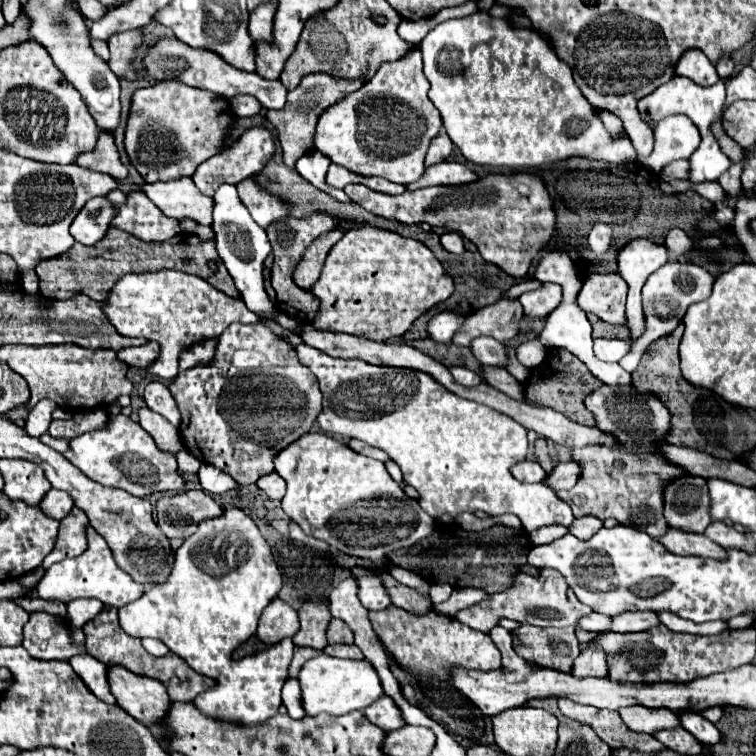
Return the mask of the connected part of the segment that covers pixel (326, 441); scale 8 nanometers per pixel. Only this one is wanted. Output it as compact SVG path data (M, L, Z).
M308 432L296 442L292 442L286 450L274 458L276 472L286 480L288 490L282 498L284 512L310 536L328 542L338 552L348 556L368 558L368 560L384 560L388 552L410 548L422 538L426 538L434 528L436 520L430 518L414 500L406 500L404 490L390 478L386 466L374 458L362 456L354 452L350 446L334 440L322 432Z

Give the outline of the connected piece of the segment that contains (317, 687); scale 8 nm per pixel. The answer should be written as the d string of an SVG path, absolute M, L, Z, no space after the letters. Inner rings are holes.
M318 654L300 668L296 680L300 682L302 708L308 716L318 716L322 712L340 716L352 710L364 710L384 694L378 674L366 660L342 660L328 654Z

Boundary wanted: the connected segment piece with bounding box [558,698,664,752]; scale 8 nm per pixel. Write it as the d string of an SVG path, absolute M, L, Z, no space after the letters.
M568 698L558 700L560 712L572 720L592 726L592 730L610 746L610 748L634 748L640 752L660 752L664 746L650 734L638 734L626 728L620 714L614 710L600 710L594 706L584 706L570 702Z

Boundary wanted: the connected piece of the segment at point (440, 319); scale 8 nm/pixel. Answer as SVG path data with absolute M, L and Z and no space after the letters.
M440 312L436 314L430 324L428 324L428 334L430 338L438 340L438 342L450 342L454 332L458 330L458 326L462 326L466 316L456 314L456 312Z

